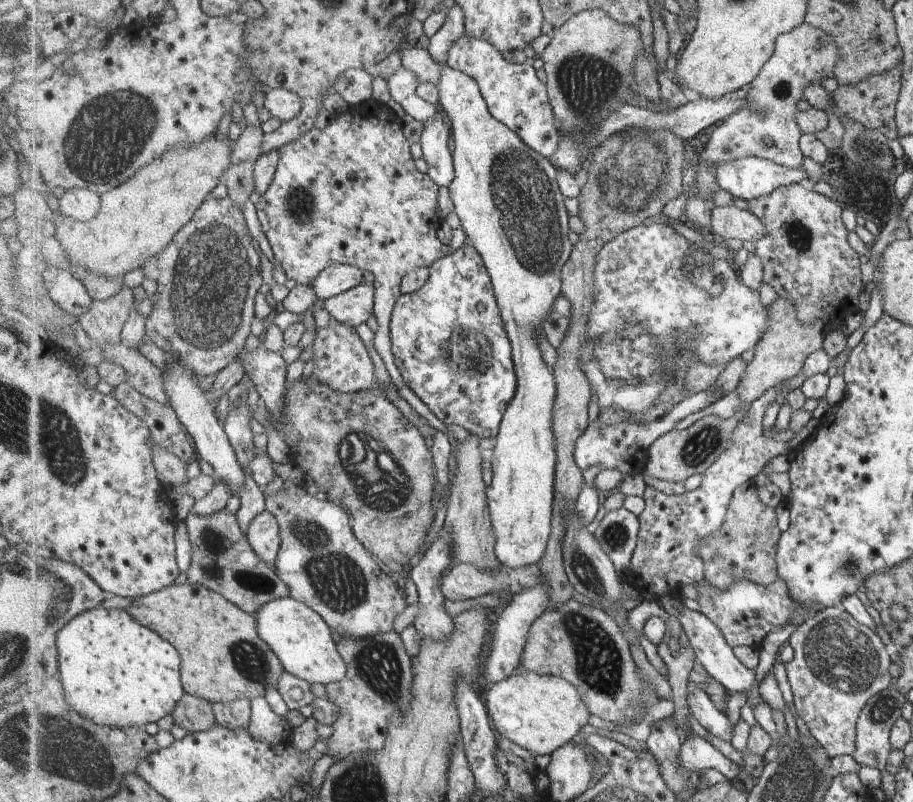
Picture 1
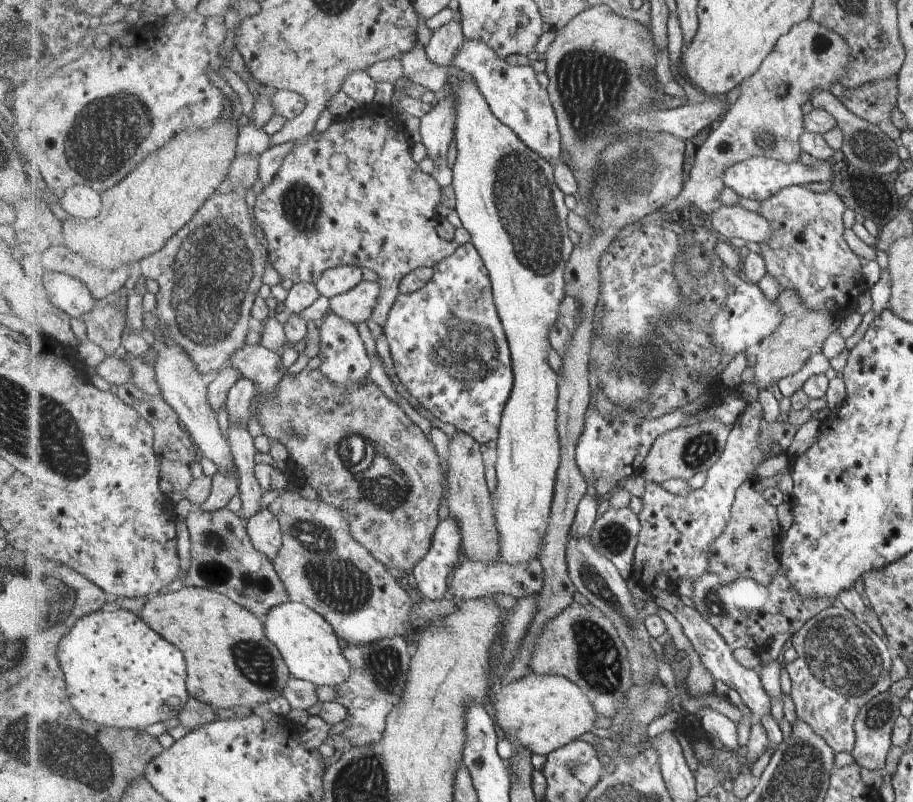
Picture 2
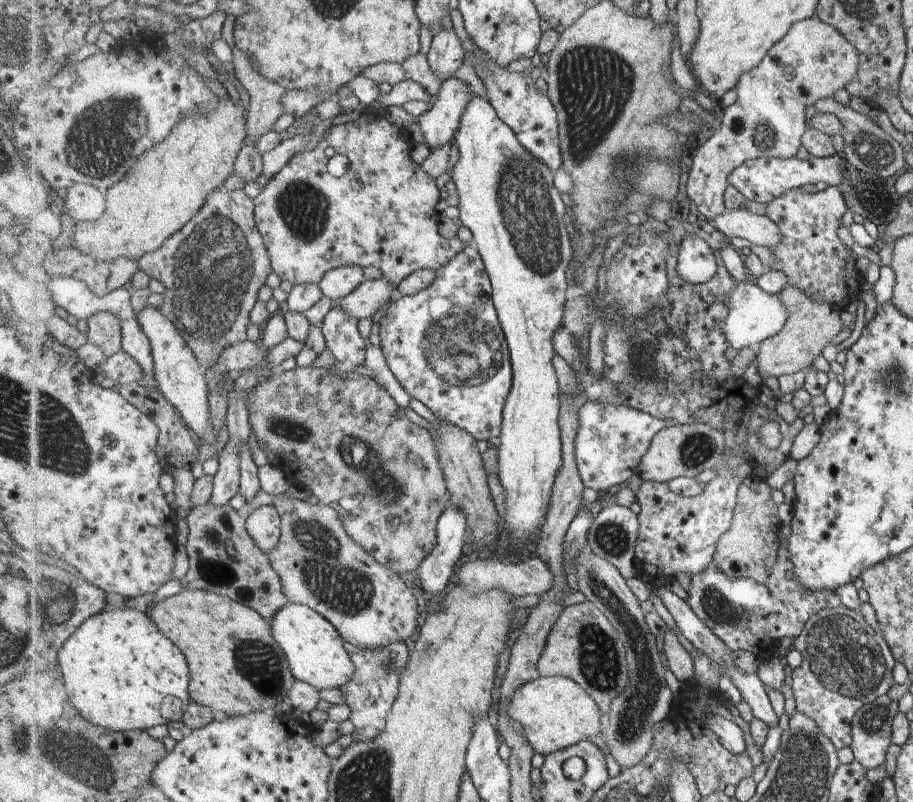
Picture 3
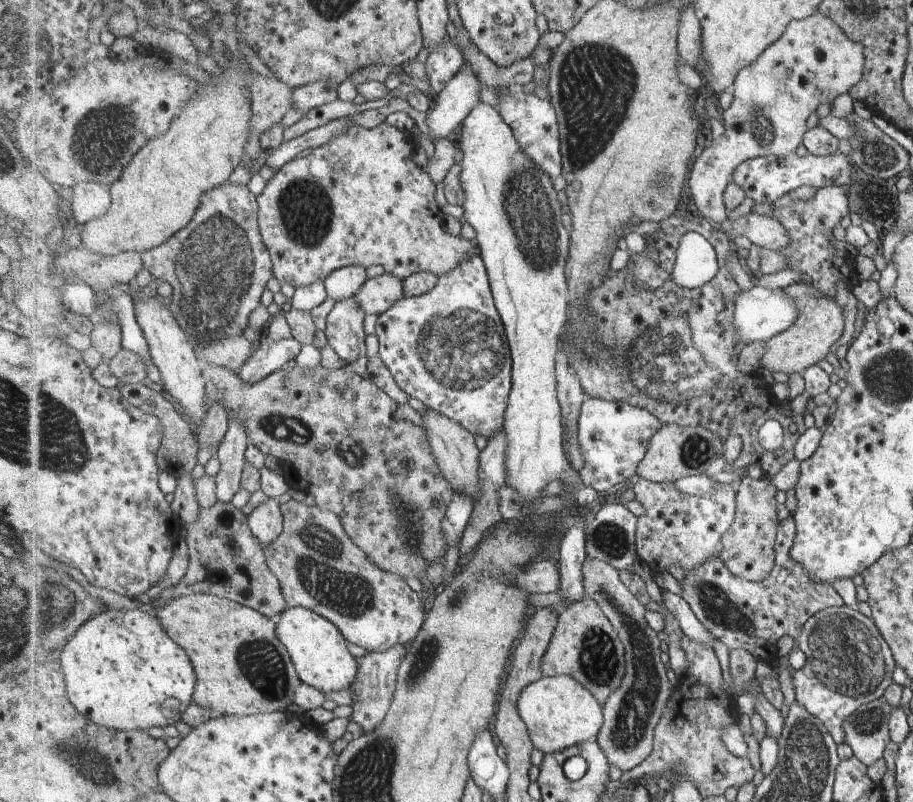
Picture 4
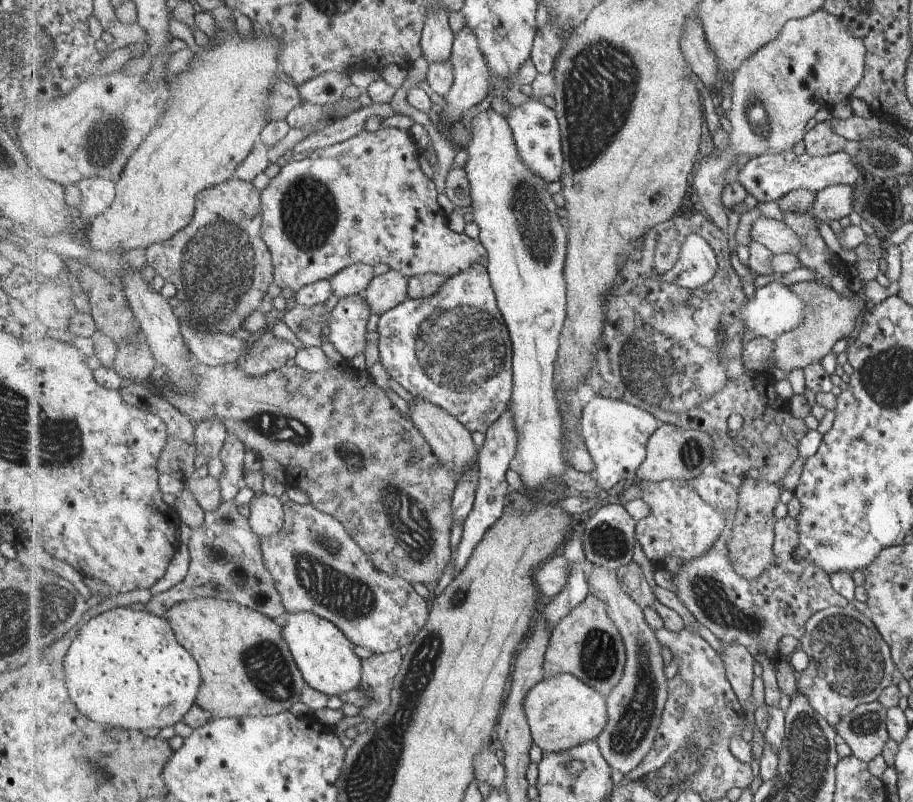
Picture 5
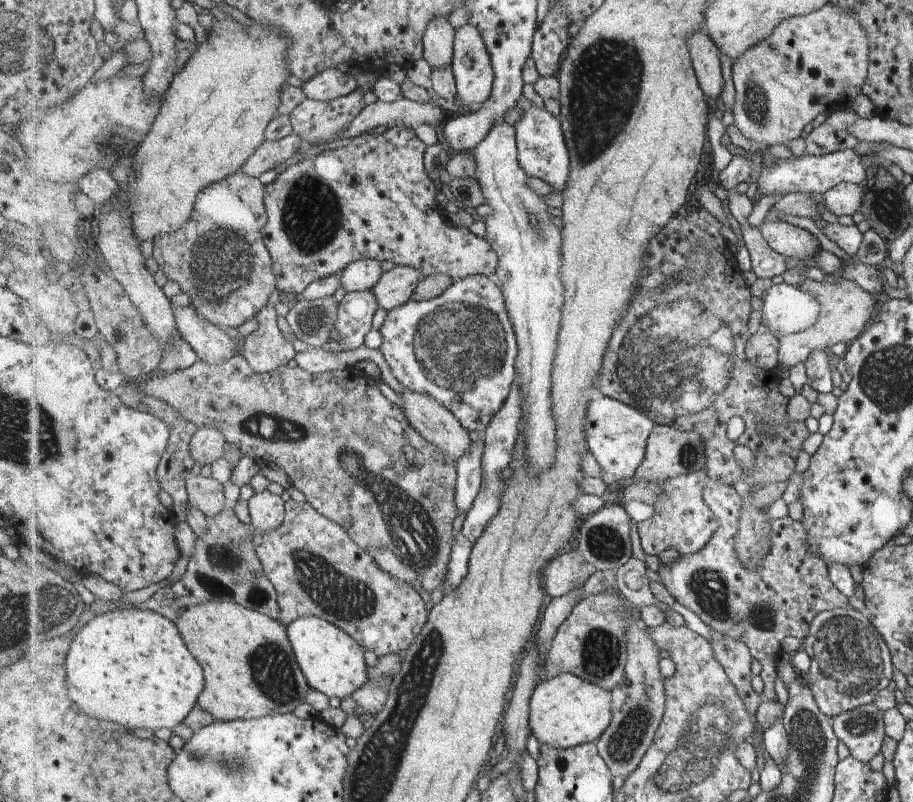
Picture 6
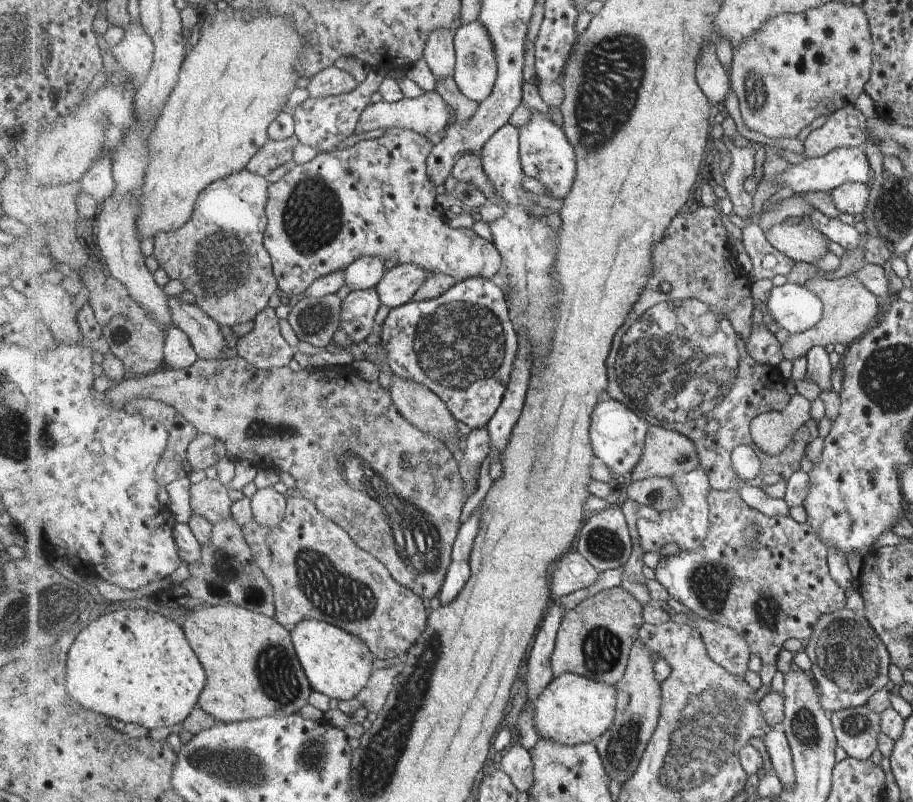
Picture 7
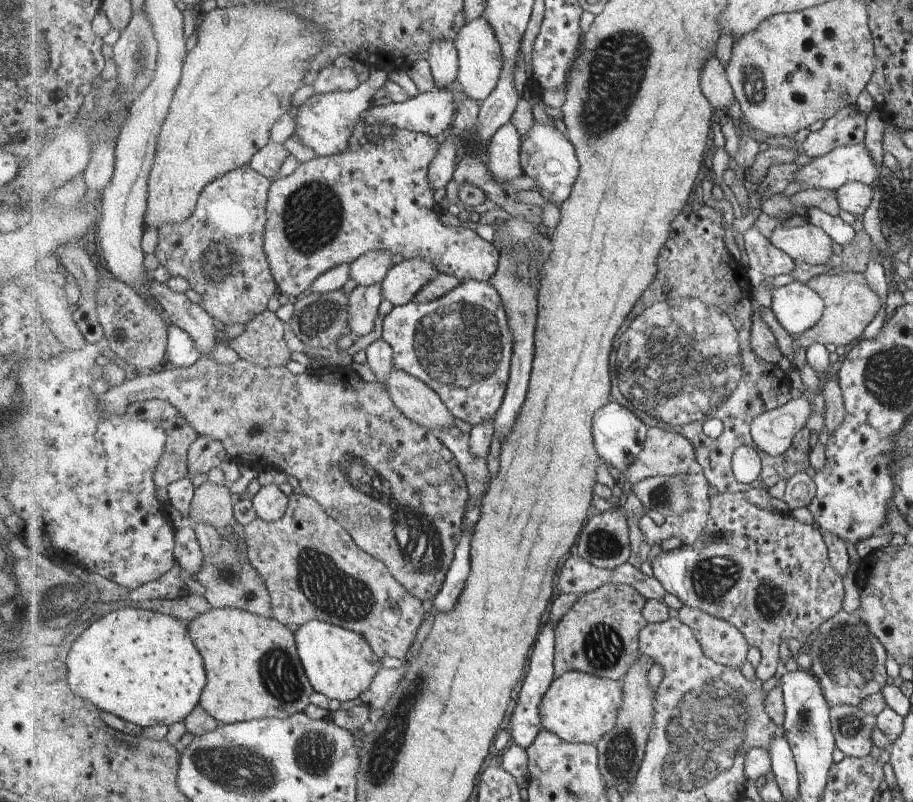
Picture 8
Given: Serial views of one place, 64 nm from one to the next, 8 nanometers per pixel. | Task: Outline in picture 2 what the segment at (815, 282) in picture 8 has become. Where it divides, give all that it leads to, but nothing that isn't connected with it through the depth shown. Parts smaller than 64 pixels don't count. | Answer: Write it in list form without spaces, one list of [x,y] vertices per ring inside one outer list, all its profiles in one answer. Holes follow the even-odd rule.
[[[787,290],[781,292],[777,298],[779,308],[783,312],[783,324],[779,326],[779,330],[763,339],[760,345],[760,351],[756,356],[756,363],[750,367],[750,372],[744,378],[743,383],[739,386],[741,390],[741,398],[750,403],[757,401],[759,392],[765,389],[771,389],[773,384],[777,384],[779,380],[797,374],[803,366],[805,366],[813,356],[821,353],[825,340],[839,330],[841,319],[835,318],[829,310],[811,310],[803,304],[801,296],[795,290]]]

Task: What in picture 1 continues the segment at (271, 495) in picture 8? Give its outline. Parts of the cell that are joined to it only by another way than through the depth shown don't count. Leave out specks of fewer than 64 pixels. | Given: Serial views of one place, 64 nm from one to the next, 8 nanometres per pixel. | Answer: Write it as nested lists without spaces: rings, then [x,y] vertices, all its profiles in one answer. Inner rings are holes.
[[[266,510],[254,518],[247,530],[248,542],[252,549],[271,567],[275,567],[275,560],[281,548],[281,530],[277,516]]]

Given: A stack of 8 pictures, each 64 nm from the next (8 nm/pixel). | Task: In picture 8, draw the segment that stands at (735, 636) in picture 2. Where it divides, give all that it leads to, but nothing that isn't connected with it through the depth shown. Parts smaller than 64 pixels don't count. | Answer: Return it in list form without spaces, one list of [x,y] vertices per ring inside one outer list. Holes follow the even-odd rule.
[[[741,491],[710,494],[709,504],[712,505],[710,519],[699,540],[691,546],[682,544],[677,549],[661,551],[651,561],[653,575],[683,605],[723,618],[743,632],[750,646],[762,651],[762,663],[757,666],[756,674],[765,682],[777,672],[779,648],[783,642],[790,638],[801,642],[812,639],[821,624],[841,612],[845,602],[843,578],[831,564],[828,544],[815,525],[801,523],[791,514],[751,504]]]

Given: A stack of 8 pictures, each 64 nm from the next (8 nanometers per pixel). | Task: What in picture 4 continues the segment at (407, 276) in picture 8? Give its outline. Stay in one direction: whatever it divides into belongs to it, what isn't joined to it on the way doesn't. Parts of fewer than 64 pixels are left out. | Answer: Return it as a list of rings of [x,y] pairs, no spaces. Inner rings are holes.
[[[385,271],[379,277],[367,279],[355,300],[366,314],[378,316],[397,304],[404,297],[404,292],[403,280]]]

